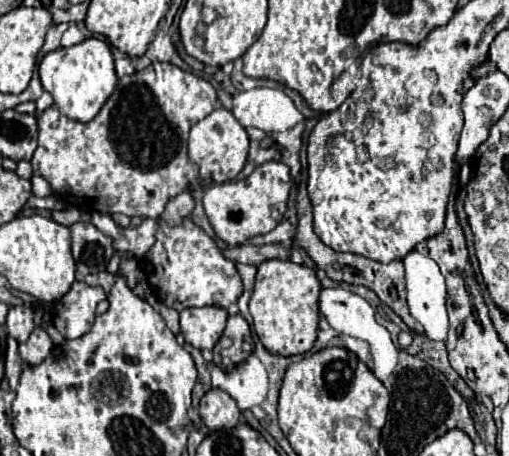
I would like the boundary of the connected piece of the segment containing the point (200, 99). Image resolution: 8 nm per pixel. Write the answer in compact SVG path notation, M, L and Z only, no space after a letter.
M153 63L149 65L147 69L143 71L137 71L129 77L123 77L119 79L113 95L107 99L107 103L101 107L101 111L97 113L97 117L91 121L91 123L79 123L79 121L73 121L69 119L67 115L63 115L55 105L45 109L43 115L39 117L39 145L33 153L33 159L31 159L31 165L35 169L35 173L39 173L49 185L51 189L55 191L55 195L63 201L67 201L69 205L77 207L77 209L87 209L87 211L103 211L103 213L123 213L127 217L141 217L141 219L147 219L147 217L153 217L157 219L163 209L165 209L165 203L169 197L181 193L181 191L187 191L189 189L189 183L197 177L197 167L193 163L189 163L187 159L187 137L189 137L189 129L191 125L195 125L197 121L205 119L213 109L217 107L217 93L213 89L213 85L193 73L187 73L171 63Z

